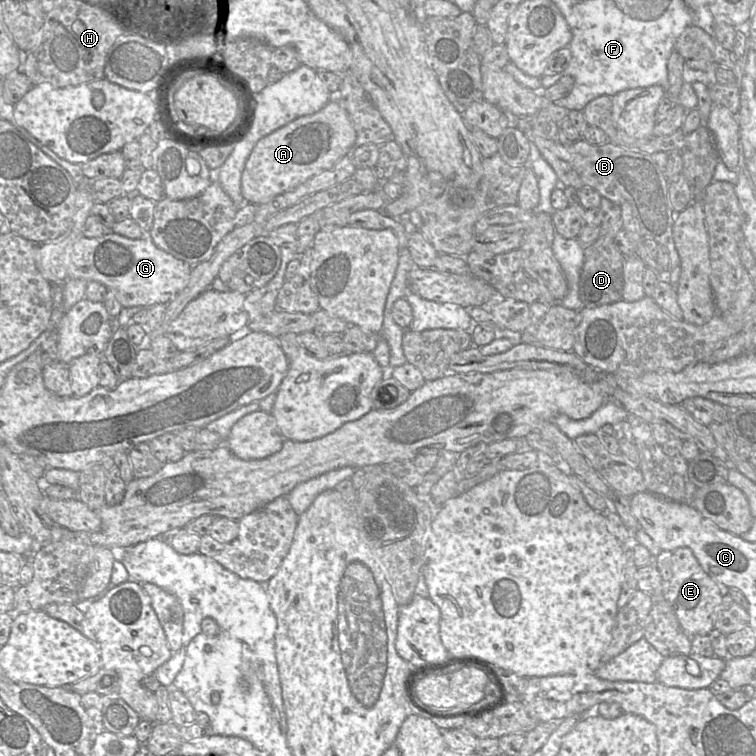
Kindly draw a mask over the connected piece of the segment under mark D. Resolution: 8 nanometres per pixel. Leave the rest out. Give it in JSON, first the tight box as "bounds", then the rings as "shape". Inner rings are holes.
{"bounds":[579,197,626,308],"shape":[[[602,197],[600,207],[603,211],[603,220],[599,227],[600,236],[591,245],[584,247],[584,264],[579,280],[579,296],[584,307],[594,308],[622,300],[624,288],[623,267],[626,256],[615,244],[615,236],[623,229],[621,209],[610,200]],[[610,207],[614,210],[610,212]]]}

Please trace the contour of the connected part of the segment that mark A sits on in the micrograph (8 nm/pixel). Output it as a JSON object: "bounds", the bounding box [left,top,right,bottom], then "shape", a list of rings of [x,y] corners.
{"bounds":[241,98,356,205],"shape":[[[332,98],[318,112],[296,118],[260,139],[249,155],[241,176],[241,192],[247,203],[259,205],[331,169],[354,149],[356,132],[347,111]]]}

